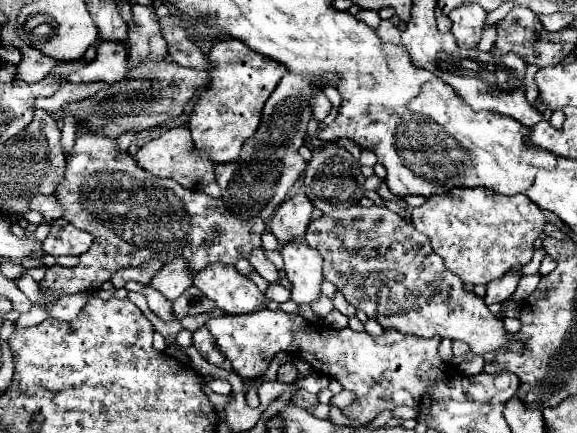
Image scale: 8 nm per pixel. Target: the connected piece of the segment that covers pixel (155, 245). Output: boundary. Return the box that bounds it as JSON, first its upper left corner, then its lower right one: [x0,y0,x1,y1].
[42,137,266,293]

